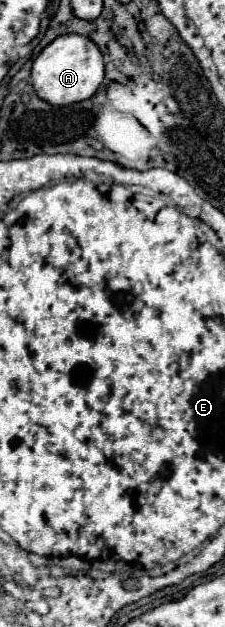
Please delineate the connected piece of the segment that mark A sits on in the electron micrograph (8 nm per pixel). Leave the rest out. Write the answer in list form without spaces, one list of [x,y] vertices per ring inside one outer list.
[[[63,34],[55,38],[33,62],[31,80],[39,98],[53,106],[69,106],[91,98],[105,78],[105,62],[99,46],[83,34]]]

